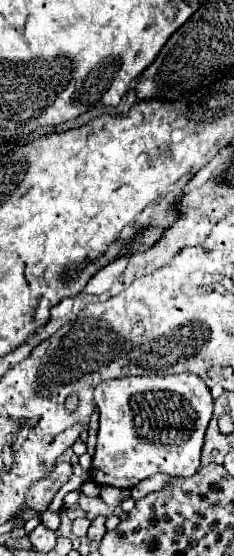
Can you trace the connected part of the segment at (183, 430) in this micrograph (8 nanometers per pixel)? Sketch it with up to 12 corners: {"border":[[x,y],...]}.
{"border":[[197,374],[105,380],[93,482],[197,472]]}

